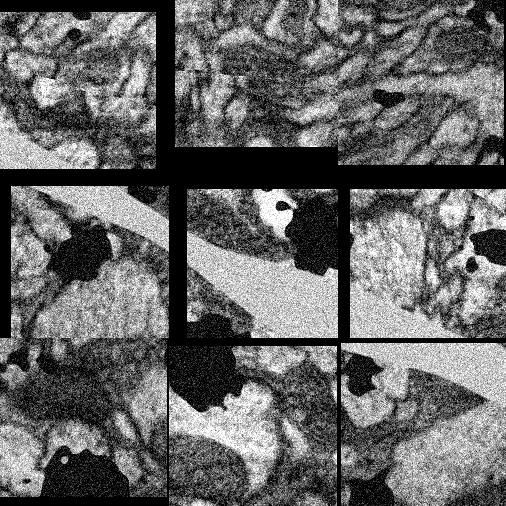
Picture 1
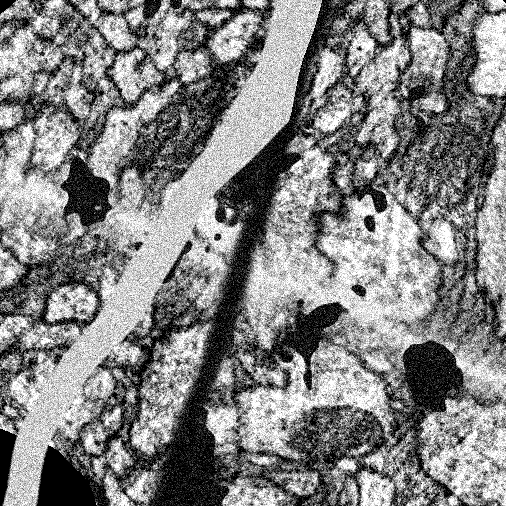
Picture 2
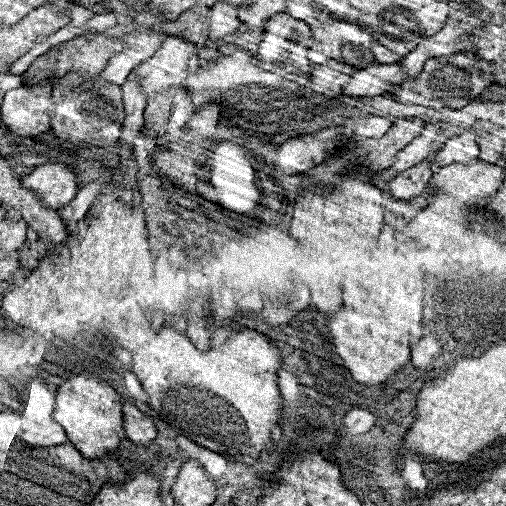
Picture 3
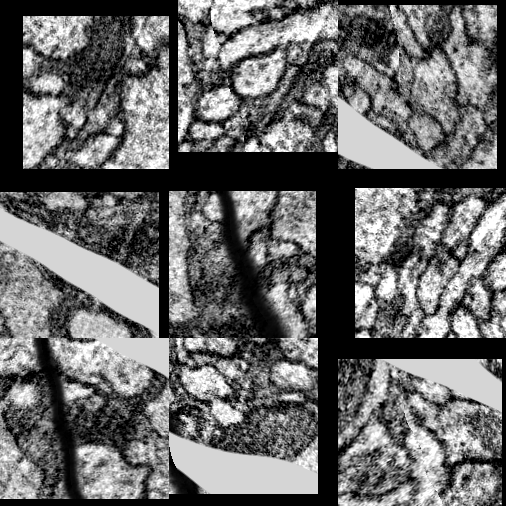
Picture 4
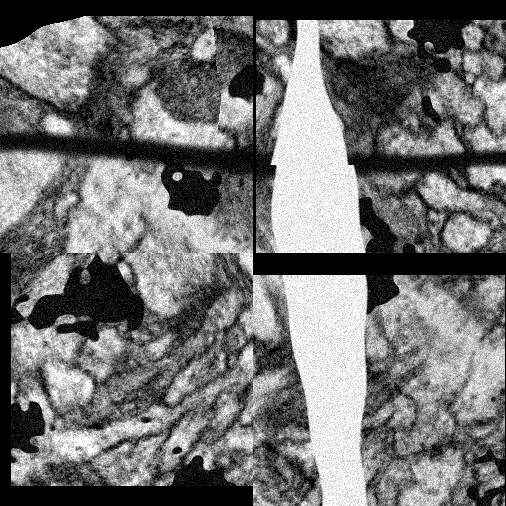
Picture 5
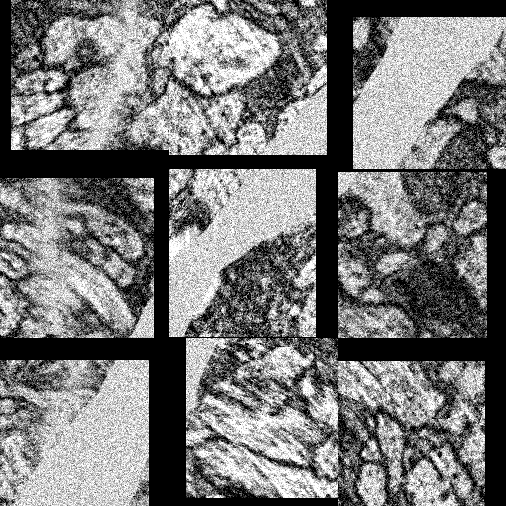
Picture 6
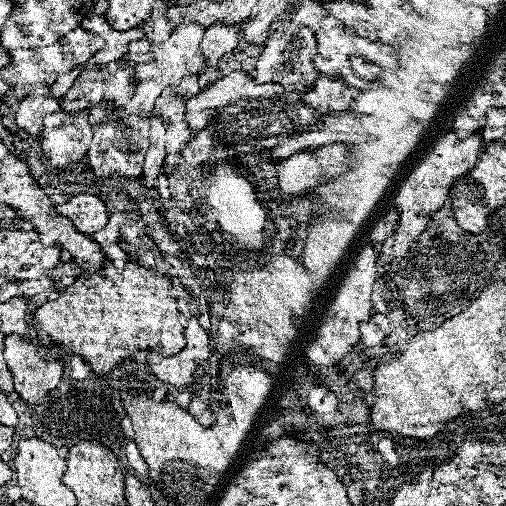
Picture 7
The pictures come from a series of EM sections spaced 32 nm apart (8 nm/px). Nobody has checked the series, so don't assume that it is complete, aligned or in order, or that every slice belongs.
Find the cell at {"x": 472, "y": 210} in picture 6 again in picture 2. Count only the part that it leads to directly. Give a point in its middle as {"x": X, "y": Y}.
{"x": 303, "y": 483}

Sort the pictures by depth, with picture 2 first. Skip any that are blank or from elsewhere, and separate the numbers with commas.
2, 3, 7, 1, 4, 5, 6

